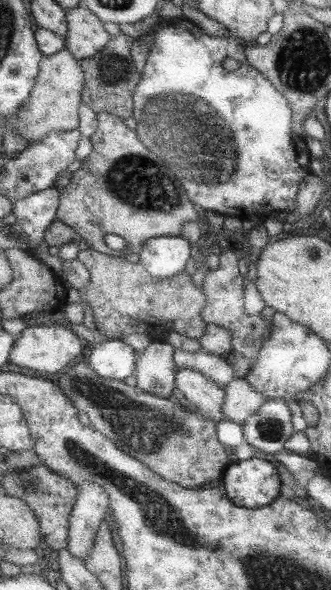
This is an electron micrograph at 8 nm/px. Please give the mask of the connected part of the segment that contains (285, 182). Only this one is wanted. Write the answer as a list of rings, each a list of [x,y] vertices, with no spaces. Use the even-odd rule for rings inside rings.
[[[183,18],[183,23],[175,23],[175,27],[164,27],[161,24],[161,35],[163,35],[163,43],[157,45],[157,35],[155,35],[155,43],[151,46],[151,52],[146,66],[142,71],[143,79],[137,86],[134,95],[134,115],[137,119],[138,130],[143,142],[153,153],[163,157],[167,161],[167,165],[175,171],[175,175],[181,179],[181,185],[185,187],[185,191],[189,194],[191,201],[197,203],[205,210],[218,211],[223,215],[235,216],[243,219],[261,219],[266,221],[269,217],[274,217],[275,213],[280,211],[293,212],[298,208],[297,196],[300,192],[301,182],[311,174],[309,165],[311,165],[311,155],[309,149],[306,148],[305,138],[295,133],[293,126],[293,109],[291,102],[277,89],[277,86],[254,65],[248,62],[246,48],[239,45],[239,41],[235,38],[219,38],[211,35],[195,35],[195,31],[191,31],[191,23]],[[231,57],[240,62],[240,67],[235,71],[227,72],[223,69],[223,61]],[[173,147],[173,157],[167,155],[167,151]]]

